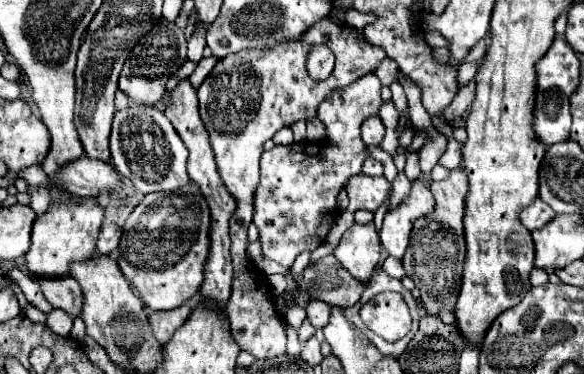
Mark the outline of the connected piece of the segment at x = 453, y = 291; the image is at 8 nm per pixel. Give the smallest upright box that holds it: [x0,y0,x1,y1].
[401,167,467,315]

